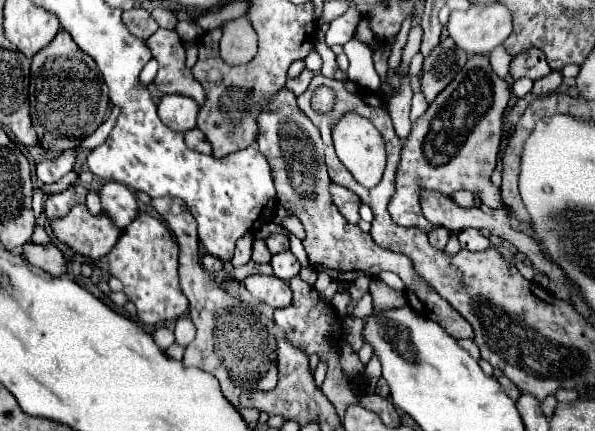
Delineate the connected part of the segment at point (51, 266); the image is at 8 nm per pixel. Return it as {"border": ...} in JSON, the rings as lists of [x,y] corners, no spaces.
{"border":[[[26,242],[24,244],[24,258],[36,266],[42,268],[44,272],[52,274],[52,276],[62,276],[66,272],[66,258],[64,254],[58,250],[58,246],[50,244],[34,244],[34,242]]]}

